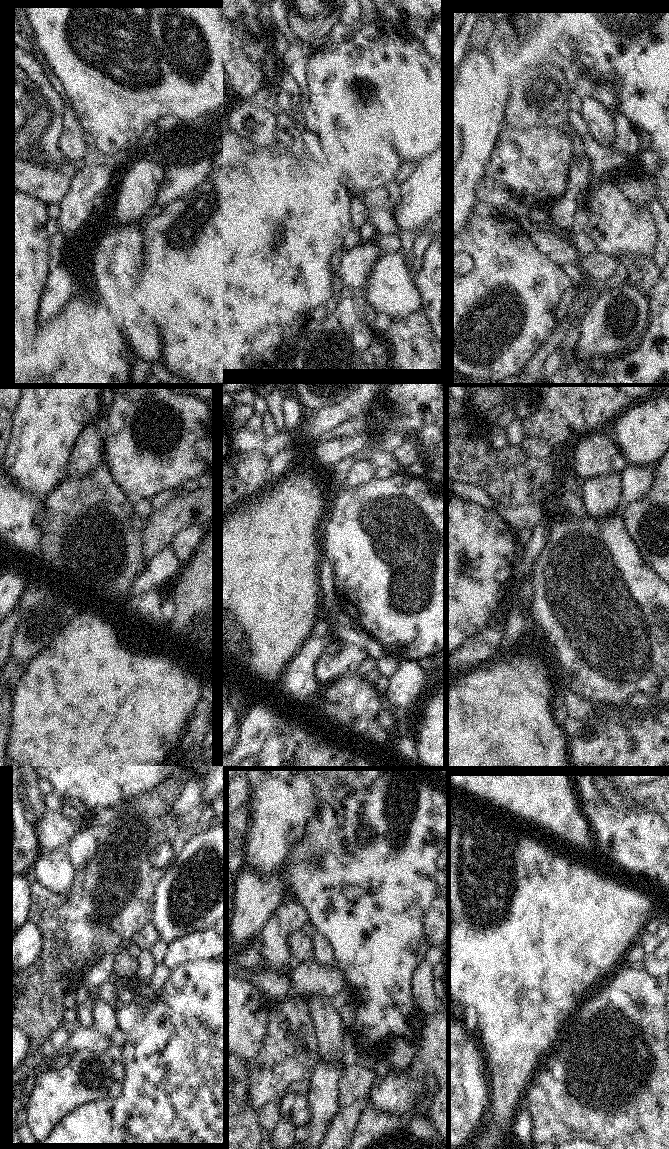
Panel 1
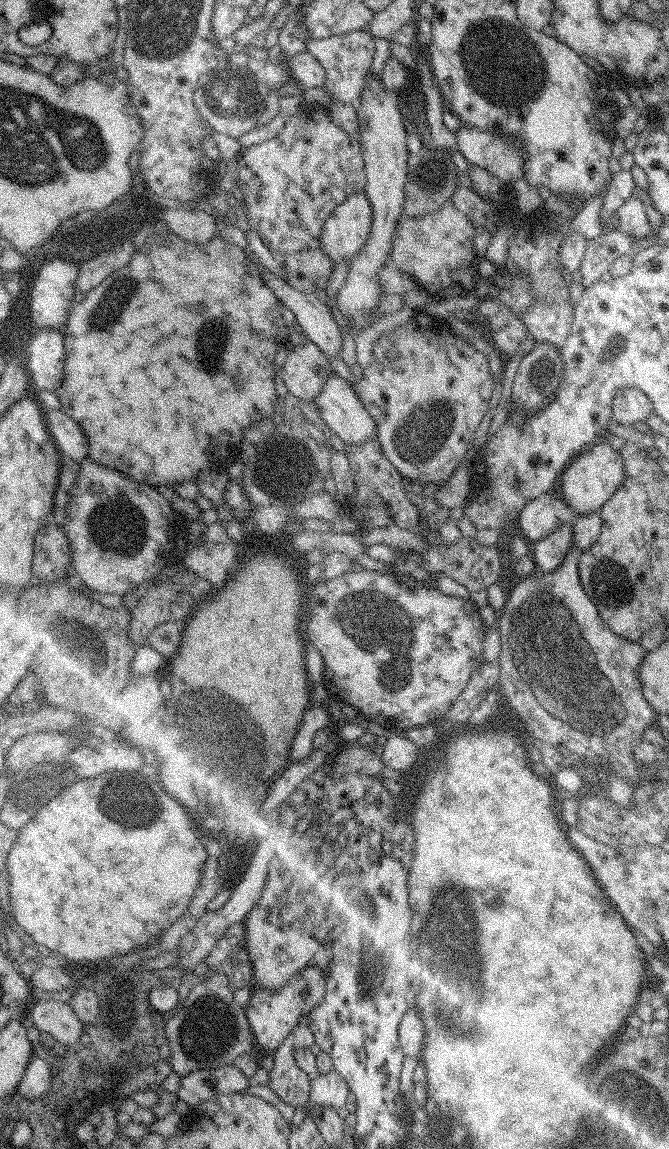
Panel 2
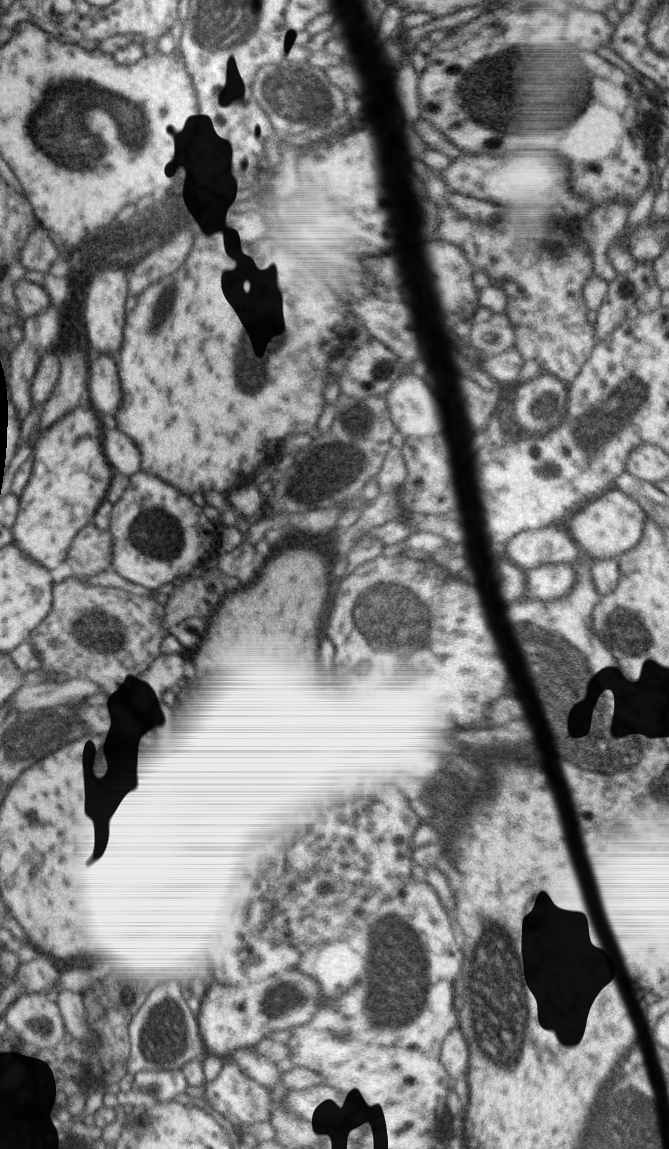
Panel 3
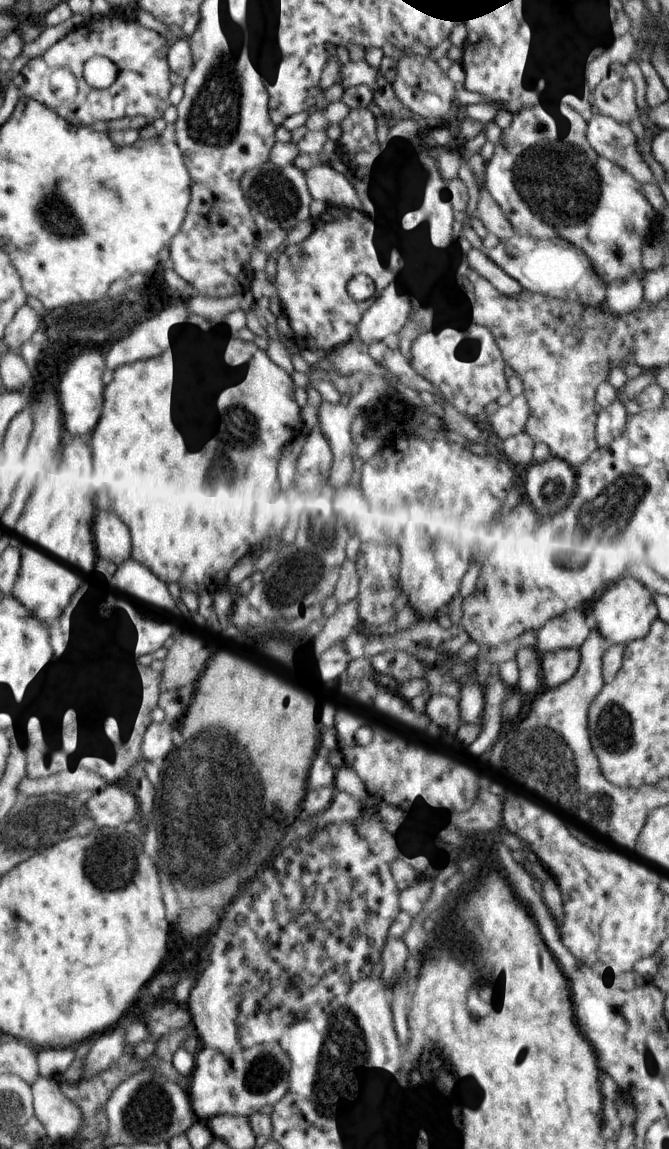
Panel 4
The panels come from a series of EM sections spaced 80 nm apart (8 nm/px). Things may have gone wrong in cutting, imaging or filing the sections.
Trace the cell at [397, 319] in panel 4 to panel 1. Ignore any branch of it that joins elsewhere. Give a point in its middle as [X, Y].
[421, 127]

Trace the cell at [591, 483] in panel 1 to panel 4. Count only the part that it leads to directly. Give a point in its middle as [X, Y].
[558, 667]

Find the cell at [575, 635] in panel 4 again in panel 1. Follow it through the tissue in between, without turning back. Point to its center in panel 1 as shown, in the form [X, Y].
[597, 455]

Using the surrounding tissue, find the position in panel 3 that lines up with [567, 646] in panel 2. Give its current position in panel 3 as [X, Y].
[567, 685]

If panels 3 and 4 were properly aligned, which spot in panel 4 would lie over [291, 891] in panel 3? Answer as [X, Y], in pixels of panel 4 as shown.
[268, 964]

